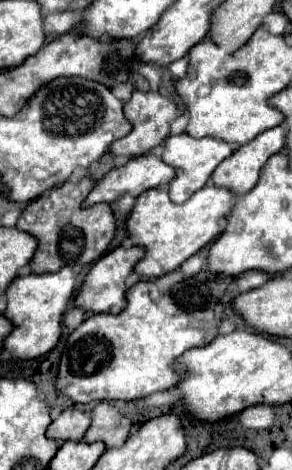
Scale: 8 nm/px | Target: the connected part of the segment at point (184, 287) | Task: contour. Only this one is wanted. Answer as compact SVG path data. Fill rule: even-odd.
M208 270L198 276L172 272L128 288L124 312L94 314L68 336L56 388L82 404L104 400L126 402L172 388L178 382L172 370L174 360L190 348L212 342L218 334L220 318L214 310L218 298L210 294L214 278L216 274Z

